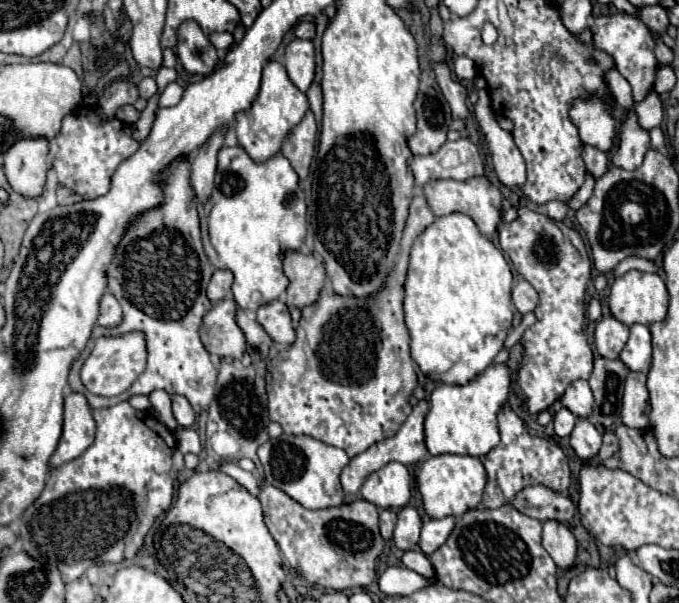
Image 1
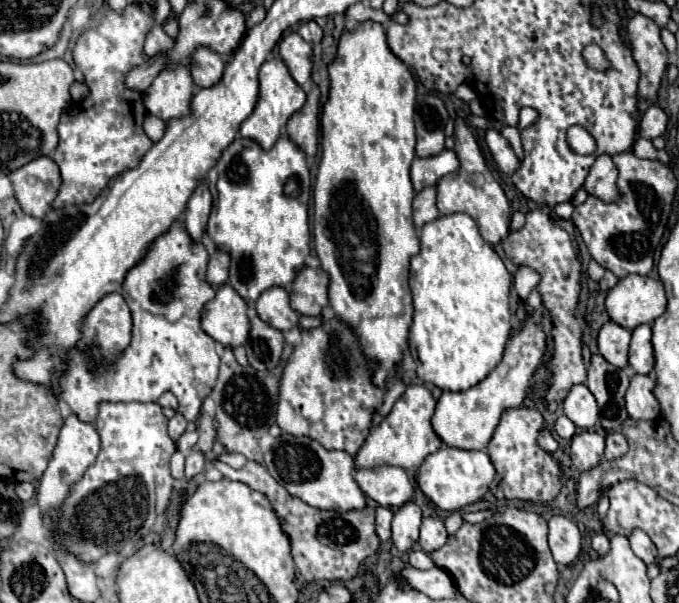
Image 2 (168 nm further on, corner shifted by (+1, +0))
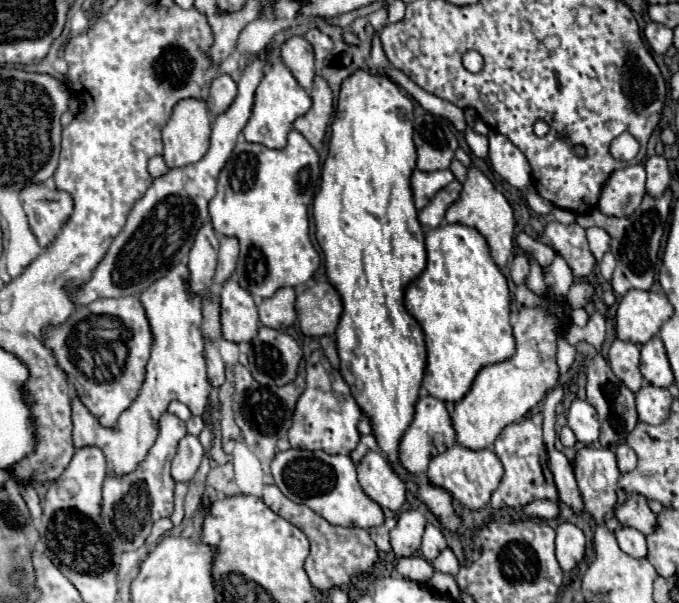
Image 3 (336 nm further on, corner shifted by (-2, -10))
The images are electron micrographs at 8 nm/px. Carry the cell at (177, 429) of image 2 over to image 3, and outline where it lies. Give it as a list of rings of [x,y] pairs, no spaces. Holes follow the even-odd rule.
[[[186,434],[178,442],[178,450],[172,460],[172,478],[180,482],[188,482],[194,476],[194,472],[198,470],[202,456],[204,456],[204,448],[198,442],[198,438]]]

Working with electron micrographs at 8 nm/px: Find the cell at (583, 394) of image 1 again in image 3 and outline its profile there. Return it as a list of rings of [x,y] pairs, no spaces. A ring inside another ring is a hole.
[[[576,398],[566,412],[566,420],[572,432],[576,434],[578,442],[592,444],[599,439],[601,427],[596,416],[596,408],[592,408],[586,400]]]

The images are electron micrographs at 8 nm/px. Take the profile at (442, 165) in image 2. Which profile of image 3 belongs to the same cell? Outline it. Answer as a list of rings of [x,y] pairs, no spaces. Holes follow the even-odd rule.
[[[414,170],[412,172],[412,192],[414,192],[414,204],[418,210],[422,210],[432,196],[448,186],[454,180],[454,174],[450,170],[436,170],[436,172],[422,172]]]

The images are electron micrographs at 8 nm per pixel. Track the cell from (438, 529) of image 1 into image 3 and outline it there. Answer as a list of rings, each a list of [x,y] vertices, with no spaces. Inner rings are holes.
[[[426,524],[426,532],[422,536],[422,556],[428,560],[428,562],[434,562],[434,558],[446,548],[446,538],[442,534],[442,530],[438,526],[432,526],[432,524]]]

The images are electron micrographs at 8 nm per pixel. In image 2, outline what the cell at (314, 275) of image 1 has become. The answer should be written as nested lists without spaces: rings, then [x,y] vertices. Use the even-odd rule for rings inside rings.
[[[321,268],[299,270],[291,288],[291,308],[305,316],[321,316],[323,308],[329,306],[327,300],[329,274]]]

